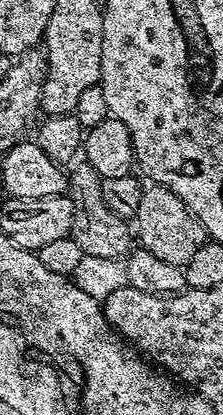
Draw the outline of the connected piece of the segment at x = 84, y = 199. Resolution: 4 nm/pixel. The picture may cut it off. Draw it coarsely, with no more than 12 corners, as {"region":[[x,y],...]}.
{"region":[[86,160],[67,174],[69,237],[84,255],[119,260],[133,234],[101,196]]}

